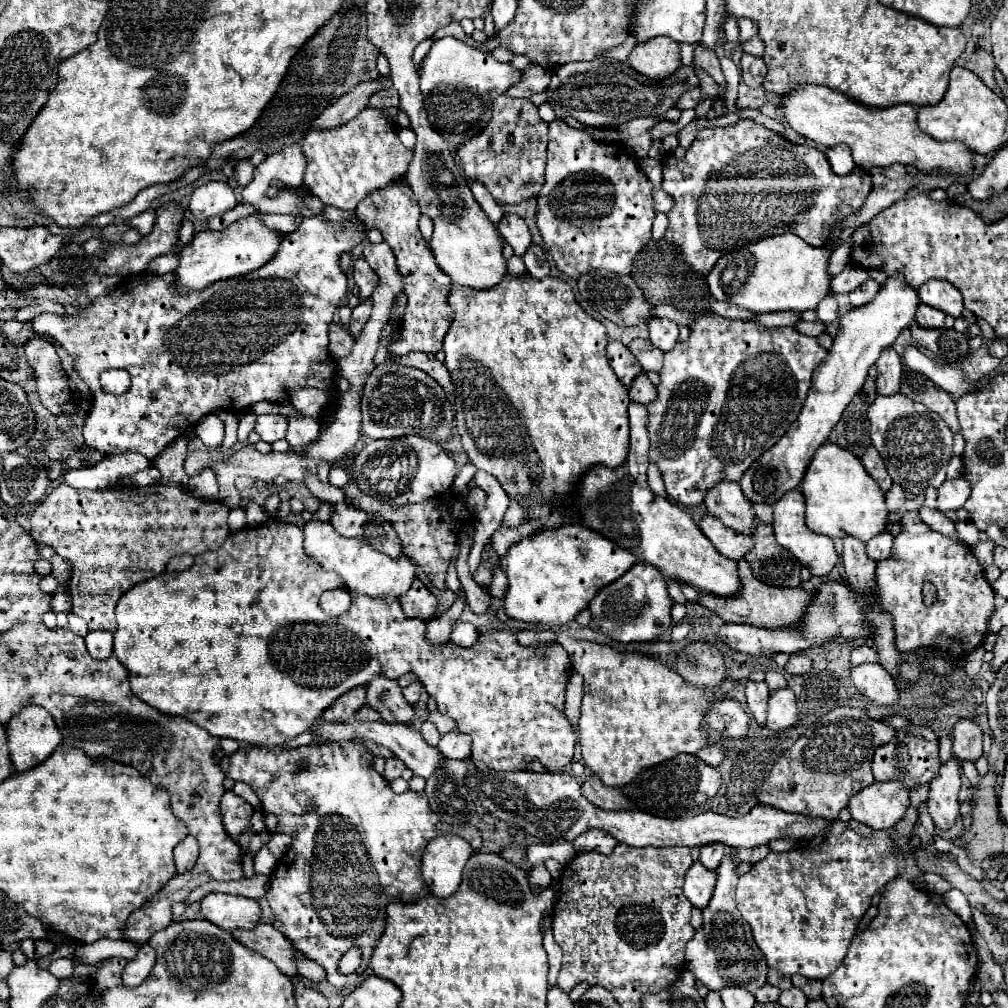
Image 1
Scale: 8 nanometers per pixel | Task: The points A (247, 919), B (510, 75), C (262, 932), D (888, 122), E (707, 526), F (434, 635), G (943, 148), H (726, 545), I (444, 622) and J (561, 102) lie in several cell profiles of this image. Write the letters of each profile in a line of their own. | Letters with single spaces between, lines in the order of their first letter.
A
B
C
D G
E H
F I
J

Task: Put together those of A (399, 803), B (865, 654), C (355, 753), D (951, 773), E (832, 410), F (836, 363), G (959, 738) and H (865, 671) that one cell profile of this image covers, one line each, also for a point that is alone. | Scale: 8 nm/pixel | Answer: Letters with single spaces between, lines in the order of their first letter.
A C
B
D
E F
G
H

